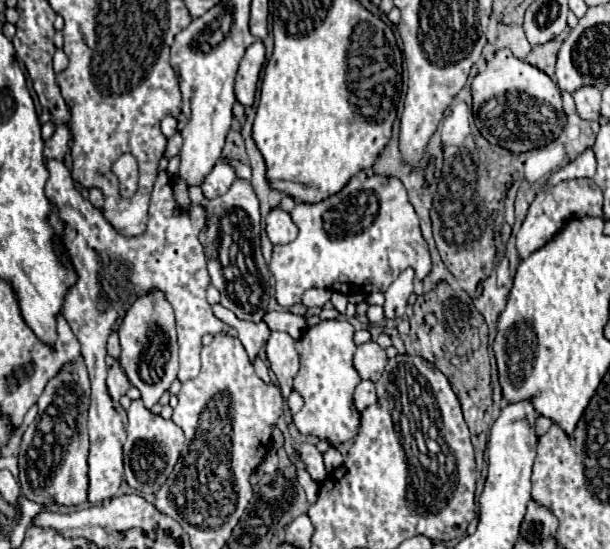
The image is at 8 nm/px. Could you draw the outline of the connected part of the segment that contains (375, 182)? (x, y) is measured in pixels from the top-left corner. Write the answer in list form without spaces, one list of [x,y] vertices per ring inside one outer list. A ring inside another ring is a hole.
[[[352,177],[350,183],[336,195],[316,205],[296,205],[290,213],[298,227],[298,237],[288,245],[276,245],[270,261],[270,273],[276,279],[276,299],[282,307],[300,303],[300,297],[310,287],[322,287],[344,295],[368,295],[372,291],[386,291],[390,283],[408,267],[416,271],[416,279],[422,281],[430,273],[430,251],[420,233],[418,215],[408,201],[404,185],[394,177],[368,177],[360,181]]]

